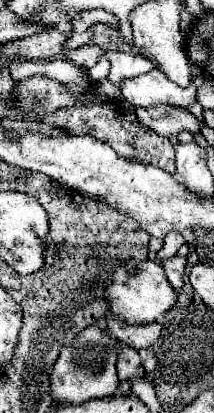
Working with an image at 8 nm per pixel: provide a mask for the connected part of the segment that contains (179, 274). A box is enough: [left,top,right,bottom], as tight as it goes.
[162,256,186,292]

